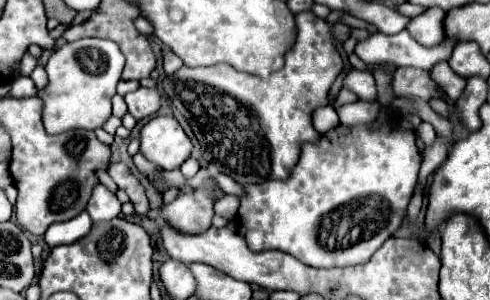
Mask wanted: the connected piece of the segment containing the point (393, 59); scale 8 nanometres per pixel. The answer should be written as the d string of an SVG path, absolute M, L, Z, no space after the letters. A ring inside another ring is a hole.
M400 31L396 35L370 35L364 43L356 45L354 53L368 65L394 63L398 67L432 69L436 63L450 59L454 45L456 39L446 39L432 49L418 49L416 39L412 39L408 31Z

